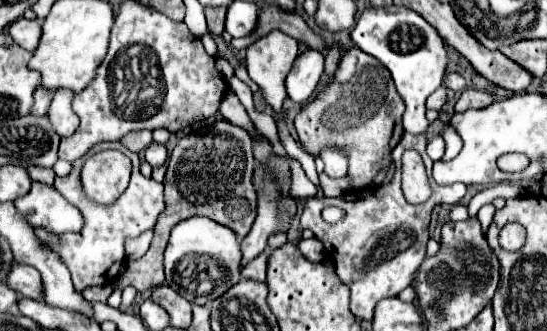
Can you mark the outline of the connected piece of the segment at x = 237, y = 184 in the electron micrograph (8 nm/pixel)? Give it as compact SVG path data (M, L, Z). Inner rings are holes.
M215 120L185 134L169 156L169 166L165 174L167 208L157 220L153 242L143 258L125 264L119 274L121 288L135 286L139 292L145 292L165 282L163 250L167 246L169 232L177 222L189 216L207 216L223 226L229 226L239 238L245 238L257 216L257 194L251 184L253 168L255 160L251 152L251 136L243 128L227 120Z

